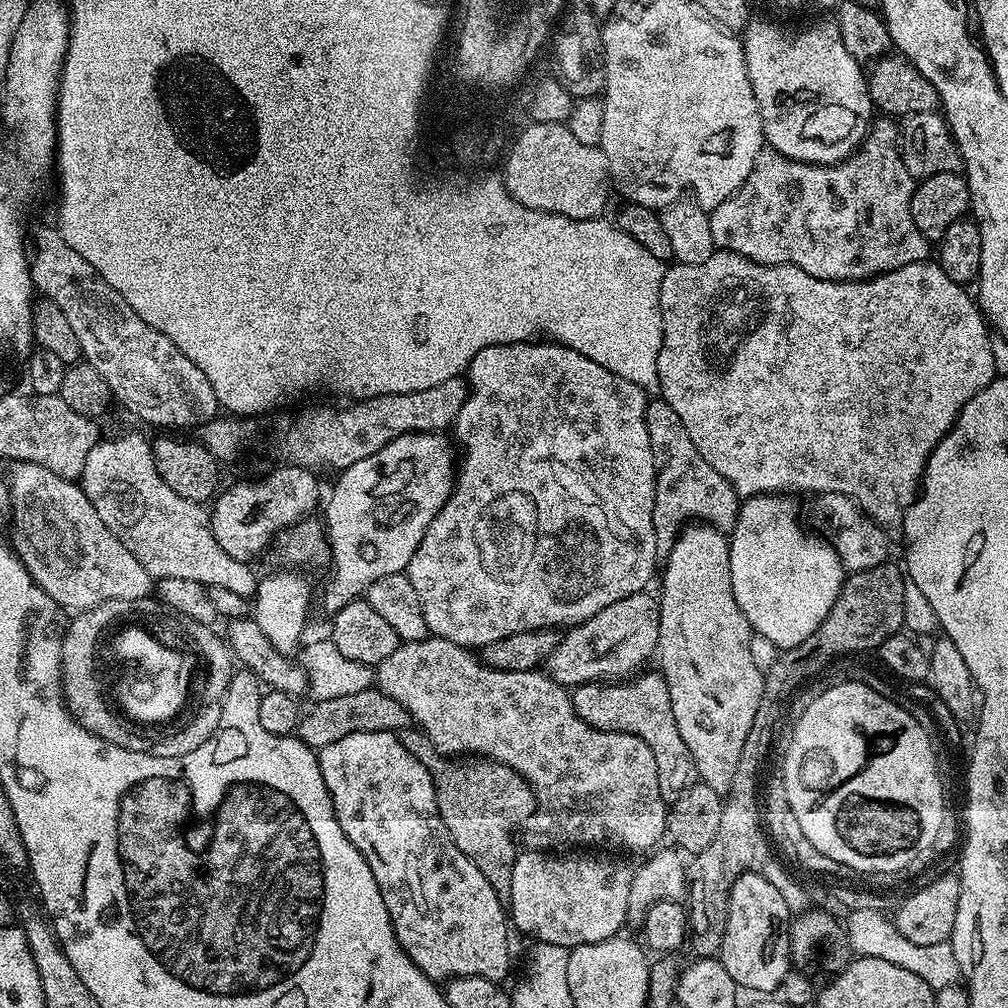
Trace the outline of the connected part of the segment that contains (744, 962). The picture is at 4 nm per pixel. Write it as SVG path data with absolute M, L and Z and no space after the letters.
M759 871L743 872L730 890L726 934L722 938L718 958L726 966L726 974L734 978L741 988L749 988L756 994L772 994L777 991L794 965L791 954L791 926L794 913L786 906L786 898L770 886Z

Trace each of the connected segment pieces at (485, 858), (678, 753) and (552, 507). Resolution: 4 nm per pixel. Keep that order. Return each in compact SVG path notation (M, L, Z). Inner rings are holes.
M419 727L401 728L398 735L402 746L406 746L406 750L410 750L410 754L414 754L414 758L418 758L418 762L422 762L422 766L426 766L426 770L434 782L440 817L454 846L458 846L458 850L462 850L462 854L466 854L466 858L470 858L470 862L474 862L474 866L478 866L478 870L482 870L486 882L490 882L490 886L494 886L494 894L498 894L498 902L507 910L510 906L510 880L514 874L514 862L518 855L517 833L523 829L524 824L532 817L532 811L536 809L536 795L533 794L528 781L522 774L518 774L510 766L499 764L497 760L449 758L432 745L430 738L424 735Z
M641 671L623 682L593 682L577 684L571 689L572 705L580 718L590 726L607 732L625 732L642 738L658 762L658 790L666 802L677 800L692 784L697 783L696 763L678 734L678 722L674 722L674 710L670 702L670 690L659 671Z
M525 342L523 344L499 344L498 346L486 346L486 350L482 350L472 359L472 363L466 369L466 379L468 381L468 397L466 402L462 402L462 410L458 410L454 421L454 429L456 428L455 443L464 447L464 457L458 460L458 475L454 481L452 496L440 508L440 513L434 518L434 522L430 522L430 526L426 530L426 534L422 538L422 542L418 546L418 550L414 550L414 558L410 558L406 574L410 578L410 586L414 586L414 591L418 593L418 602L422 602L422 614L426 614L426 626L429 633L434 636L440 636L444 640L454 642L458 646L469 650L479 650L490 642L498 642L498 638L506 638L506 634L514 634L522 630L538 630L539 628L555 628L563 629L565 626L573 624L583 624L585 620L589 620L594 614L598 614L598 610L606 610L606 606L610 606L614 602L618 602L622 598L626 598L635 592L645 591L649 587L648 583L652 580L652 575L658 572L658 553L656 551L656 535L654 534L654 498L656 497L656 453L652 451L652 443L650 442L650 434L644 419L646 418L646 410L648 409L650 400L646 393L638 386L634 386L634 382L626 382L626 378L618 378L618 374L614 374L610 370L606 370L606 366L602 366L598 362L594 362L590 358L586 358L586 354L578 354L578 350L568 348L564 344L555 342L547 342L548 344L540 344L541 342Z

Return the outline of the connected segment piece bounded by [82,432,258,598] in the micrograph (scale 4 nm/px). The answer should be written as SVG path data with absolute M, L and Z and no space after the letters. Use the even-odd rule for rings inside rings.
M124 432L121 436L112 436L109 440L97 439L96 444L84 459L84 475L82 487L86 498L90 498L90 506L98 510L98 518L106 522L106 526L119 538L122 546L138 558L138 562L153 578L190 578L190 582L202 582L206 585L226 586L226 590L234 594L242 594L246 598L255 597L258 576L252 573L251 563L230 558L212 533L210 512L204 504L195 504L182 494L174 494L156 469L152 444L144 436L136 432Z

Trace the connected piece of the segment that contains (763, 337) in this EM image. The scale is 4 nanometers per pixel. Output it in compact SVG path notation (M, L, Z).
M717 250L706 262L673 263L665 271L660 291L664 345L658 350L659 395L682 418L690 442L734 486L741 498L792 492L837 492L855 500L858 507L877 524L903 525L904 512L916 501L924 479L924 468L938 442L956 424L958 414L978 390L982 390L998 373L994 366L994 350L990 325L980 305L968 297L969 289L946 278L939 263L921 262L898 270L881 272L863 280L823 280L806 274L793 264L759 264L736 252Z

